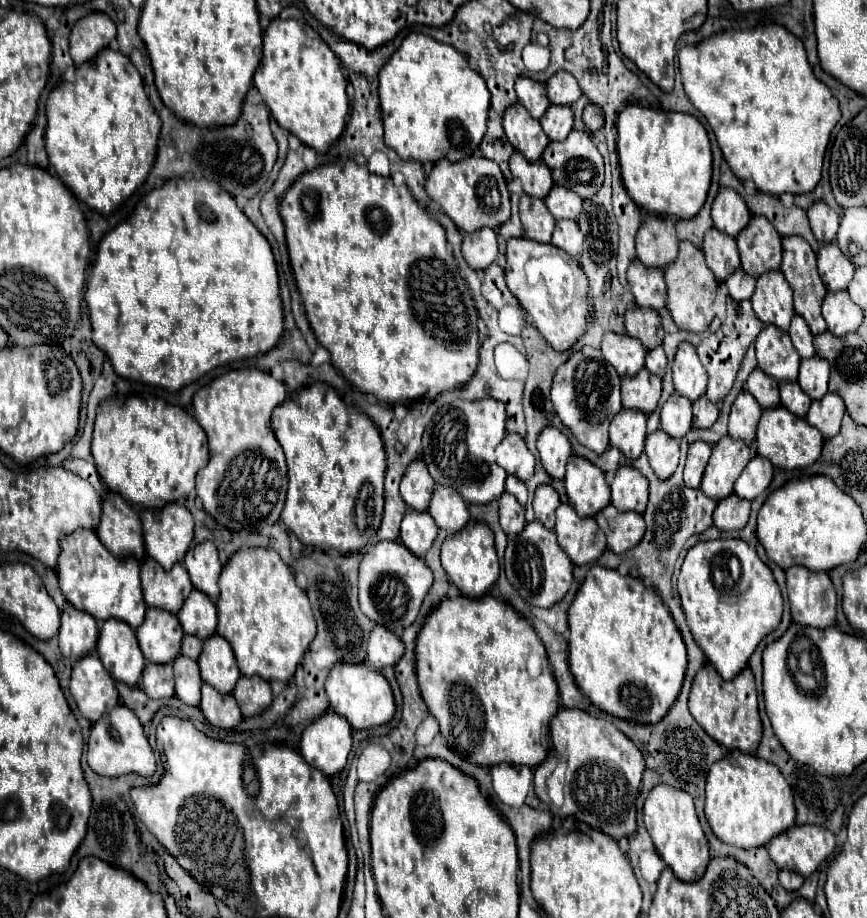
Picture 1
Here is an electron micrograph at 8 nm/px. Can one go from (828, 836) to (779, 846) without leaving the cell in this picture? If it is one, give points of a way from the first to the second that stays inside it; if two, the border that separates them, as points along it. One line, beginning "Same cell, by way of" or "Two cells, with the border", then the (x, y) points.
Same cell, by way of (830, 847)

